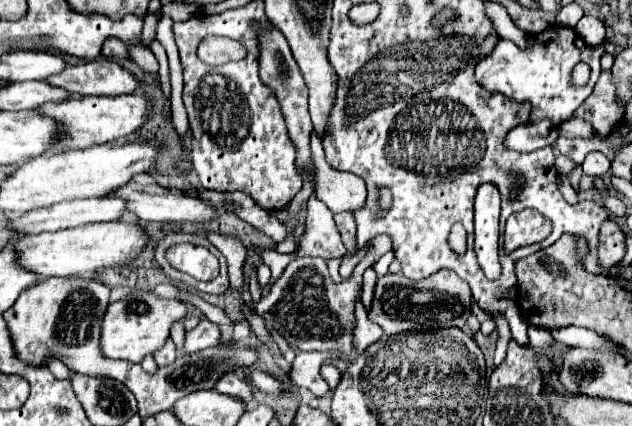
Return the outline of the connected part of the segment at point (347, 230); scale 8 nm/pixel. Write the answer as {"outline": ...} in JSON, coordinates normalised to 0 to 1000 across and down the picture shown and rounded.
{"outline":[[[554,495],[535,500],[535,505],[528,505],[528,519],[532,519],[532,533],[541,552],[541,570],[544,570],[547,589],[563,594],[563,519],[560,519],[560,505]]]}

